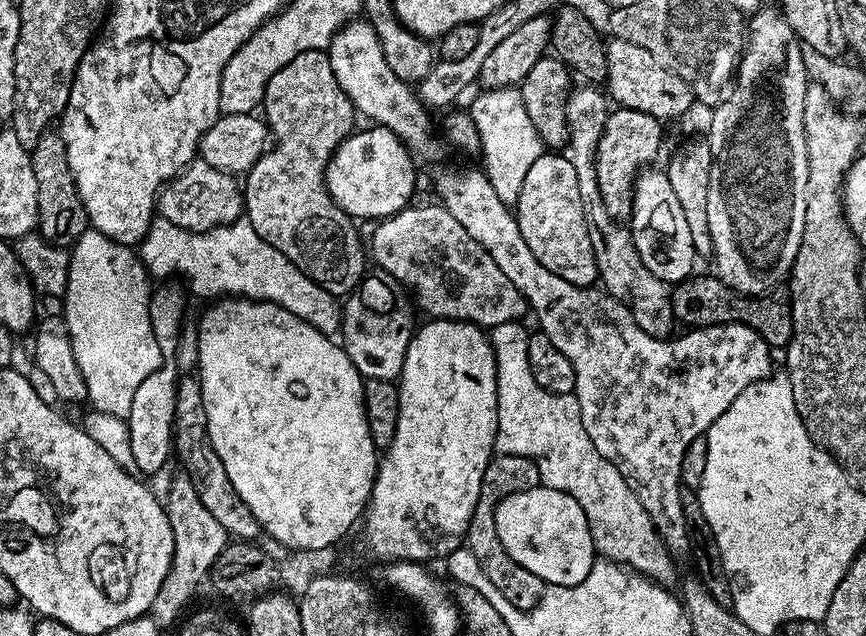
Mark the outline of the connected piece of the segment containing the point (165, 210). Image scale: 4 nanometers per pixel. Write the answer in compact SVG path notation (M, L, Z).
M197 158L161 188L156 210L163 219L182 230L208 232L212 228L223 228L245 215L242 184L233 173L214 170L214 166Z

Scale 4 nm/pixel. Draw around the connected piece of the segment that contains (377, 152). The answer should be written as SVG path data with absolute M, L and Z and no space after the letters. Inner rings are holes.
M368 126L365 132L353 131L336 147L336 153L330 158L328 169L324 175L324 184L328 187L330 198L346 215L360 220L379 222L398 214L403 208L413 203L412 191L416 188L416 164L413 153L389 128Z

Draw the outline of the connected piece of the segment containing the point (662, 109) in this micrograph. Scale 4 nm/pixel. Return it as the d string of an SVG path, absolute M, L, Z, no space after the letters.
M609 39L605 50L605 66L607 68L607 95L613 101L616 99L615 103L621 108L642 110L656 120L667 122L667 120L676 120L679 116L686 115L688 107L694 104L694 97L687 82L682 78L678 78L678 74L666 70L662 66L662 62L658 62L658 58L654 58L654 54L650 54L650 50L642 50L642 46L634 46L625 40Z

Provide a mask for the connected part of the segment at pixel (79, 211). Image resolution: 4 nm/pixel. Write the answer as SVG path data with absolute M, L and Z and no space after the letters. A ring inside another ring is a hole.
M59 131L40 133L38 146L30 149L34 178L38 181L38 232L47 241L59 246L71 246L83 232L89 231L88 215L78 198L74 178L70 174L70 162L66 158L66 146Z

